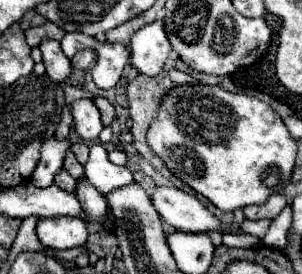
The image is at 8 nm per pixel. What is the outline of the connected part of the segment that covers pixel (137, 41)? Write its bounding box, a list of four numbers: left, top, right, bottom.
[130,21,170,75]

